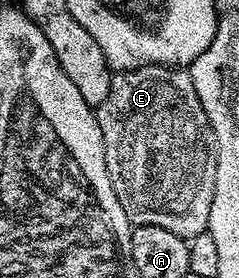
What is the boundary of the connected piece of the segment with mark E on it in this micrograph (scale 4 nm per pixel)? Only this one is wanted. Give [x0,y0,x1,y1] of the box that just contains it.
[96,65,218,239]

